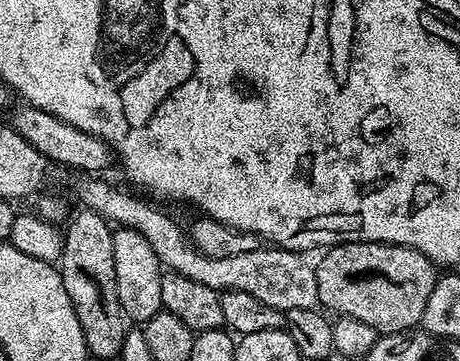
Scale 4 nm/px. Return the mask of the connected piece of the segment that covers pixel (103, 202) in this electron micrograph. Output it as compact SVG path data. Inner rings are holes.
M85 173L80 176L81 180L77 183L77 199L82 208L87 211L99 213L110 224L117 227L130 227L139 233L143 233L143 237L147 237L147 242L151 245L151 249L155 249L155 257L159 257L162 268L174 271L175 273L183 273L183 277L191 277L191 281L199 281L199 285L207 285L217 292L223 291L239 291L241 293L251 293L251 297L258 298L266 305L271 305L271 309L279 309L287 312L291 309L311 309L317 307L317 298L319 297L319 289L317 288L317 273L312 262L308 263L308 258L302 257L296 251L283 251L279 247L272 245L263 245L255 253L239 253L236 257L207 257L203 252L198 251L192 239L189 238L186 228L180 227L171 216L165 211L160 211L157 207L152 207L148 203L148 198L142 197L140 194L134 193L132 190L120 191L113 183L101 179L100 174Z

